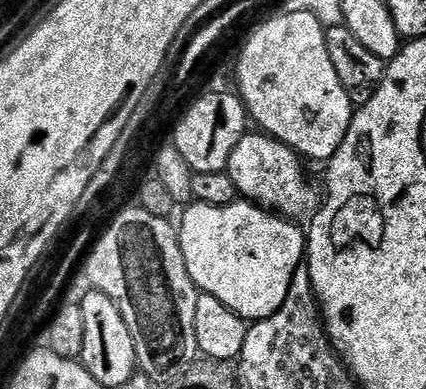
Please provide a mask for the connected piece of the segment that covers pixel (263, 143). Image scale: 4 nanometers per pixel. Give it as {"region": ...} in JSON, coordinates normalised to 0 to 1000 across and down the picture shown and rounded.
{"region":[[[589,337],[561,360],[528,442],[556,478],[563,509],[676,563],[702,563],[730,517],[730,486],[711,447],[714,416],[669,368],[615,337]]]}

